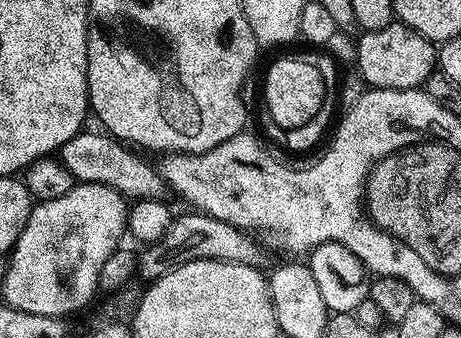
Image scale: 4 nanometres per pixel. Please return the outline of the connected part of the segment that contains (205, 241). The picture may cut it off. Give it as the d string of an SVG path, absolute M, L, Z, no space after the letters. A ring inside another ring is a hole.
M191 211L190 216L175 215L170 221L168 230L164 234L164 238L160 238L145 245L136 256L136 276L145 282L153 282L159 276L169 272L176 264L187 264L193 260L223 260L224 262L236 262L237 264L253 264L257 265L258 261L258 248L259 245L255 239L245 232L239 231L238 228L226 222L220 222L220 218L212 218L206 216L202 212Z

